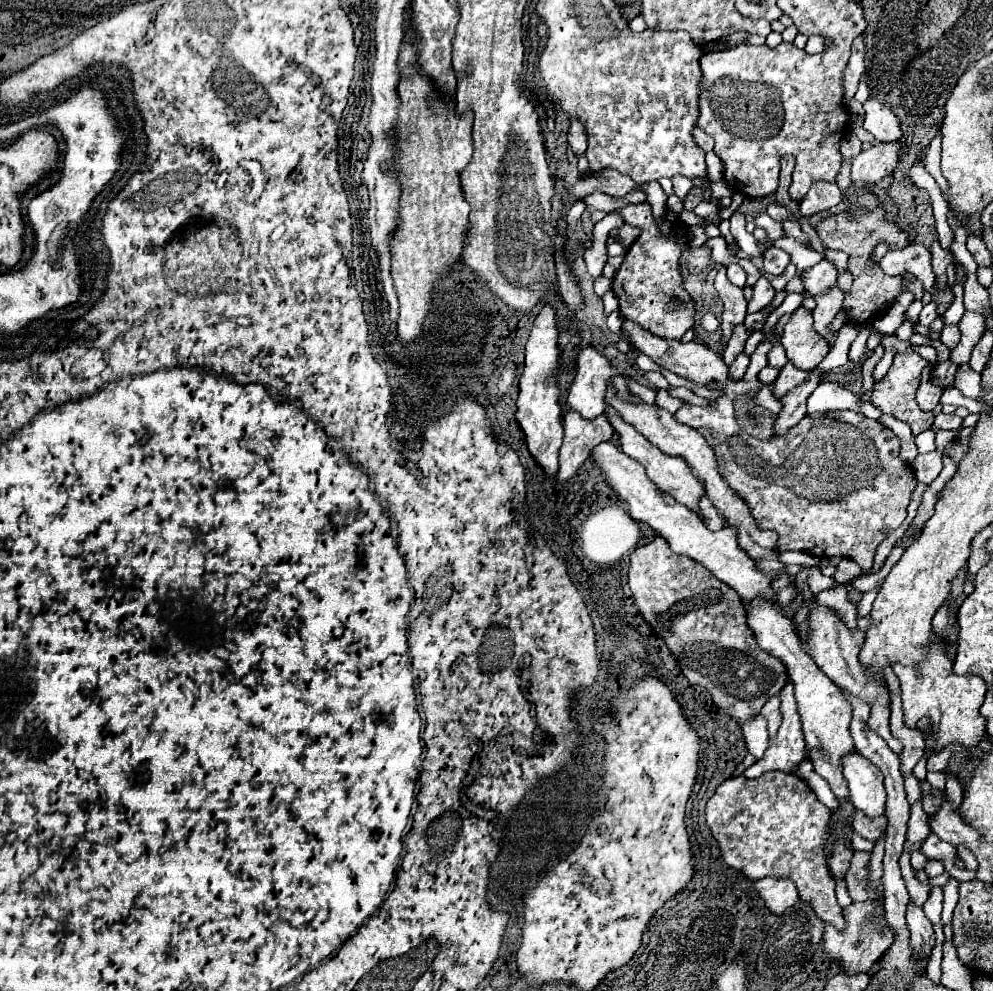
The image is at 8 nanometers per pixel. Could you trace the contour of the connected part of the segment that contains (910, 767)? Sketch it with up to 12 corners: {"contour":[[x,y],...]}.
{"contour":[[890,667],[886,683],[892,693],[890,729],[904,745],[900,763],[912,775],[924,757],[924,737],[906,727],[900,683]]}

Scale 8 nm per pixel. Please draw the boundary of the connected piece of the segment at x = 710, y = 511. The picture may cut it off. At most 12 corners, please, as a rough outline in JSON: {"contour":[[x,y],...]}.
{"contour":[[703,496],[699,509],[706,527],[719,531],[724,527],[722,517],[712,502]]}

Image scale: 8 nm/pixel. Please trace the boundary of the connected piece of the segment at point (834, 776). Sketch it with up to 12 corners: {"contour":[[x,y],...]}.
{"contour":[[758,595],[758,647],[786,665],[816,773],[848,799],[840,757],[852,707],[802,649],[794,623]]}

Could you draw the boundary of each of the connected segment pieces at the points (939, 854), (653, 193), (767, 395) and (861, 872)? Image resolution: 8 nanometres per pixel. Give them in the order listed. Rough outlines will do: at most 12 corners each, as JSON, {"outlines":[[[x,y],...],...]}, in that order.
{"outlines":[[[934,833],[922,841],[920,851],[940,861],[958,881],[976,877],[974,871],[956,867],[956,849]],[[656,181],[642,185],[648,193],[654,217],[664,215],[666,199]],[[763,387],[755,397],[757,405],[775,415],[782,409],[781,401]],[[854,851],[848,869],[848,893],[852,901],[868,901],[866,877],[870,855]]]}

